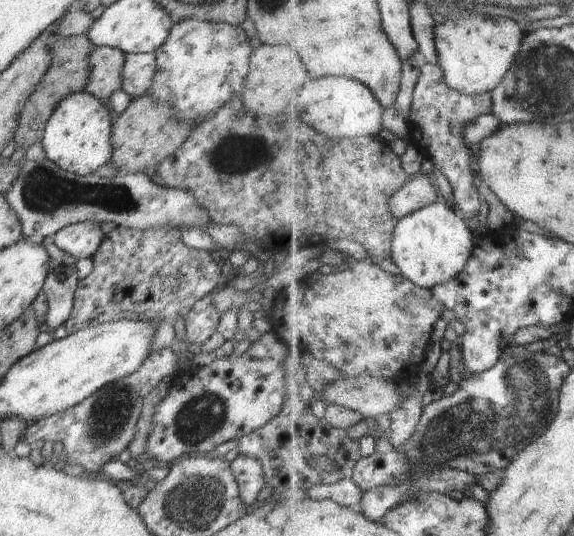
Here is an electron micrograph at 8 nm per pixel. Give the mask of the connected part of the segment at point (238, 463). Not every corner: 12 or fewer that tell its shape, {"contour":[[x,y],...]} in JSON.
{"contour":[[238,454],[230,469],[242,503],[260,503],[268,492],[260,461]]}

